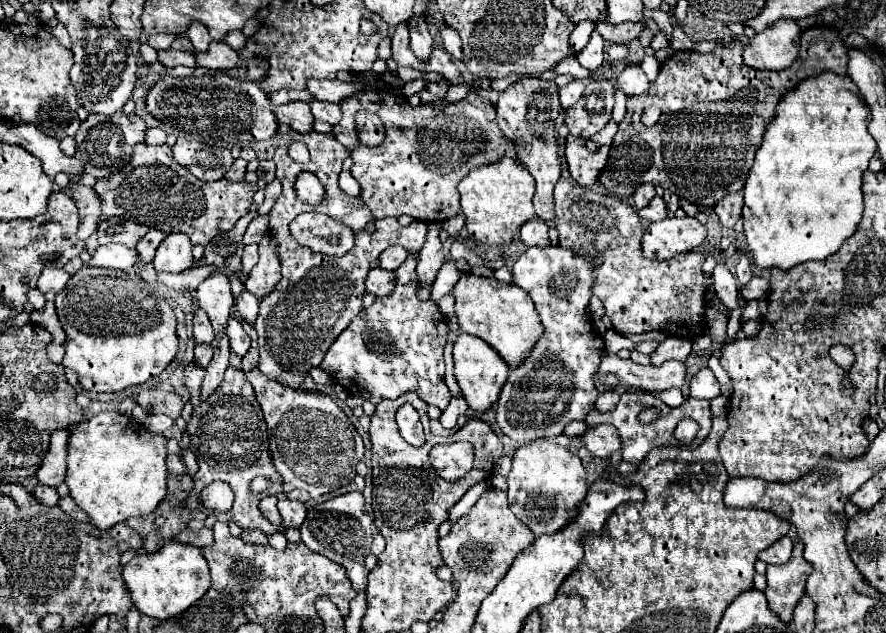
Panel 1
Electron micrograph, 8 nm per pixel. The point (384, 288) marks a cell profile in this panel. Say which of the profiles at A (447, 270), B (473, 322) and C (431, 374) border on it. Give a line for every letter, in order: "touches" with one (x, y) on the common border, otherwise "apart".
A: apart
B: apart
C: touches (393, 287)

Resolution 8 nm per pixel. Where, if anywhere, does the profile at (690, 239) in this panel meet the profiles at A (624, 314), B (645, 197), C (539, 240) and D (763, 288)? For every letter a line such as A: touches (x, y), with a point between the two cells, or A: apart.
A: touches (657, 259)
B: apart
C: apart
D: apart

